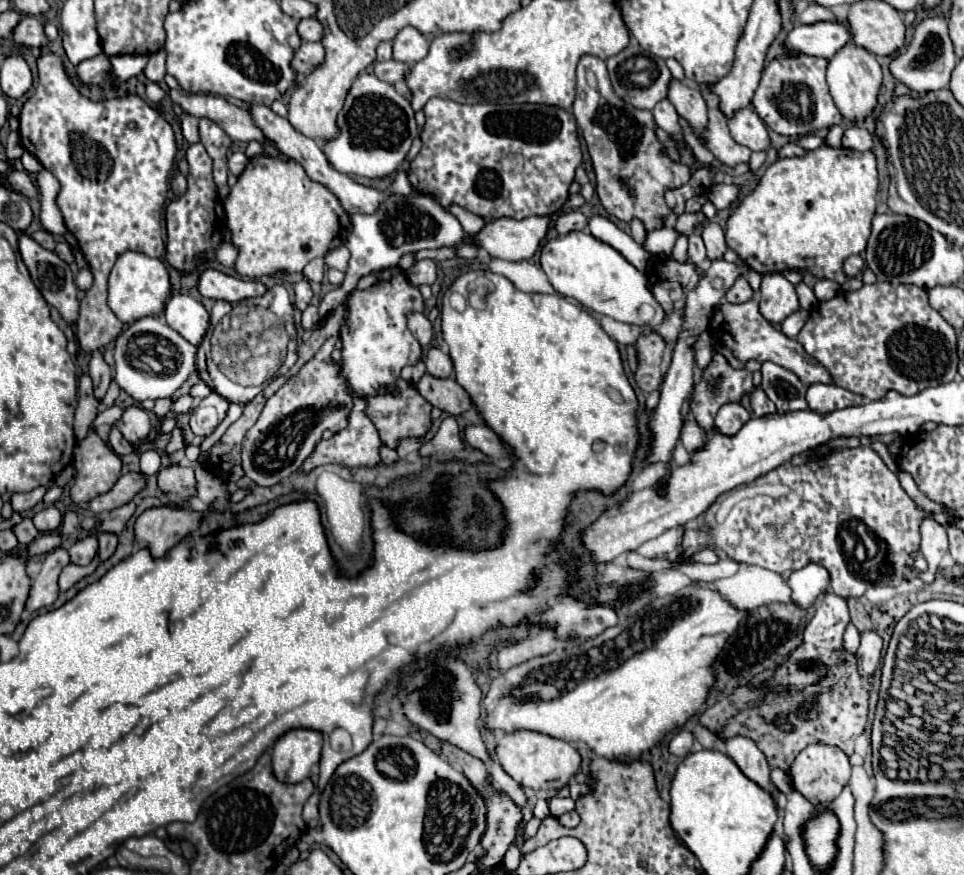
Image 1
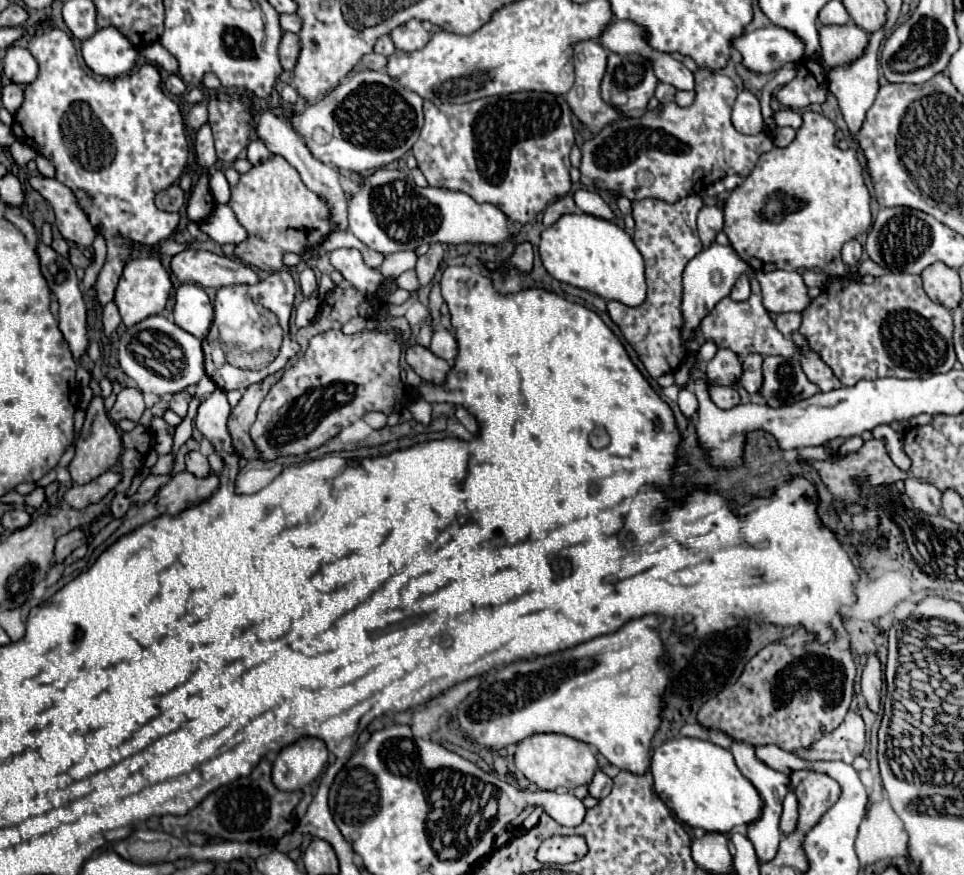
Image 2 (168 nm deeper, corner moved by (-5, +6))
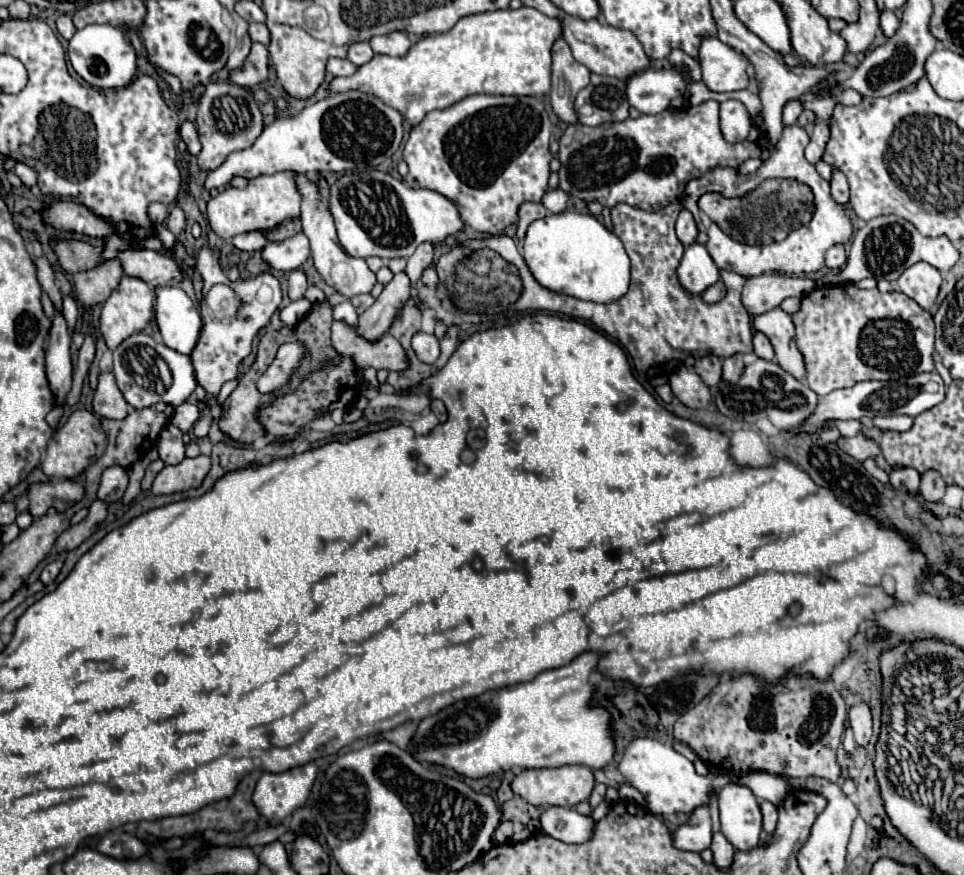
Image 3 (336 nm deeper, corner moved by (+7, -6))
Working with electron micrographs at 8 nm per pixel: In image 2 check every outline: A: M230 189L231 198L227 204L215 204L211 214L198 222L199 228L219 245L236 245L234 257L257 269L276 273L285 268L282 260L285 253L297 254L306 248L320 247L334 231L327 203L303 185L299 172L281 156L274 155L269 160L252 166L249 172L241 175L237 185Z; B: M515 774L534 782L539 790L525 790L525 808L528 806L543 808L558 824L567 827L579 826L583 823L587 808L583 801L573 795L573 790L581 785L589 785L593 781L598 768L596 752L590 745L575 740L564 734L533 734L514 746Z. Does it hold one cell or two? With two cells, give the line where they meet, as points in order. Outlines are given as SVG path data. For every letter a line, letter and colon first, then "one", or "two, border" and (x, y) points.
A: two, border (227, 203), (238, 223), (248, 234), (244, 241), (236, 245)
B: two, border (539, 789), (565, 789), (572, 793)

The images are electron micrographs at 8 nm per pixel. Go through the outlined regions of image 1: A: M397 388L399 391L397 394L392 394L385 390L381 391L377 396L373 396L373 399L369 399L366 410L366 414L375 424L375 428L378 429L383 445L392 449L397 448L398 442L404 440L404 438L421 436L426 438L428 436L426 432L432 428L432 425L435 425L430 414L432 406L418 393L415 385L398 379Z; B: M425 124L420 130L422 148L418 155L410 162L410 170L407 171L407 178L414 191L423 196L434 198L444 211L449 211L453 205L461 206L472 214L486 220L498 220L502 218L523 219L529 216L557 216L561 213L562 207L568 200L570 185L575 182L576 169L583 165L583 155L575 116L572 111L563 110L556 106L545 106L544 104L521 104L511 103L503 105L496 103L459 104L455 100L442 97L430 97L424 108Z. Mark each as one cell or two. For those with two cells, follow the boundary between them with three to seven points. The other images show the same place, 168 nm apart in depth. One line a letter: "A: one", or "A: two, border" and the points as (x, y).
A: one
B: one

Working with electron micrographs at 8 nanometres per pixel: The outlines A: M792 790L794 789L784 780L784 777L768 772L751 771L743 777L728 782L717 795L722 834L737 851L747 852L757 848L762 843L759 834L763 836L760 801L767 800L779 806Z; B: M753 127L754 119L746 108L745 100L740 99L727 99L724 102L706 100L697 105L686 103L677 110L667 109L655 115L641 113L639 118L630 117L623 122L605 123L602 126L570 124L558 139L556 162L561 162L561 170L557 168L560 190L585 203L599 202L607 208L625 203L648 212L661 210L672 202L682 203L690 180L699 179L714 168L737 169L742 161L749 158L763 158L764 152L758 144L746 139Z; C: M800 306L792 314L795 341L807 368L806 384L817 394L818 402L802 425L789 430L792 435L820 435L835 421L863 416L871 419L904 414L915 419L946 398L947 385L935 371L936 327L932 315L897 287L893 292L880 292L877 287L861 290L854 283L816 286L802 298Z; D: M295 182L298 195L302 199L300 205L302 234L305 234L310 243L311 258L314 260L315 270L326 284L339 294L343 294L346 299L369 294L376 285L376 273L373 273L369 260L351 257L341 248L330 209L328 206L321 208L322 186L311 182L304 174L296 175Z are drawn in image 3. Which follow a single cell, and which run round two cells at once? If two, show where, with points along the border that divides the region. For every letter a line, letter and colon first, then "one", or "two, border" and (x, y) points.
A: two, border (734, 779), (746, 785), (760, 800)
B: two, border (720, 102), (719, 129), (722, 136), (731, 143), (746, 139)
C: two, border (934, 371), (895, 380), (858, 381), (851, 387), (833, 389), (818, 397)
D: one

